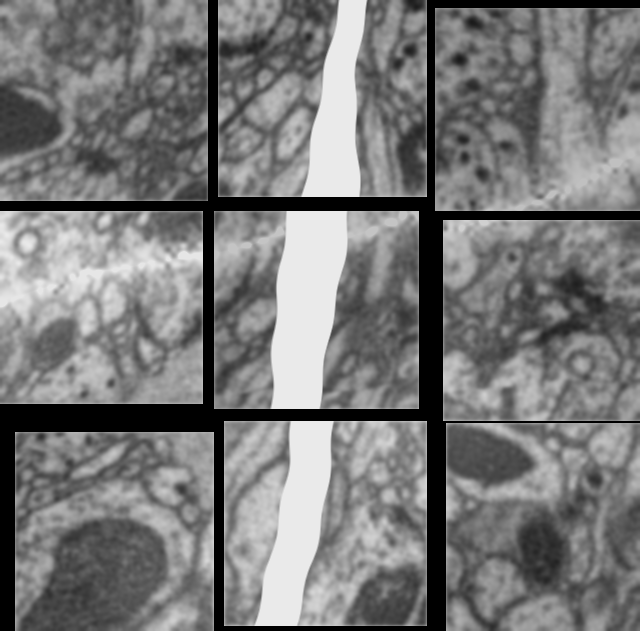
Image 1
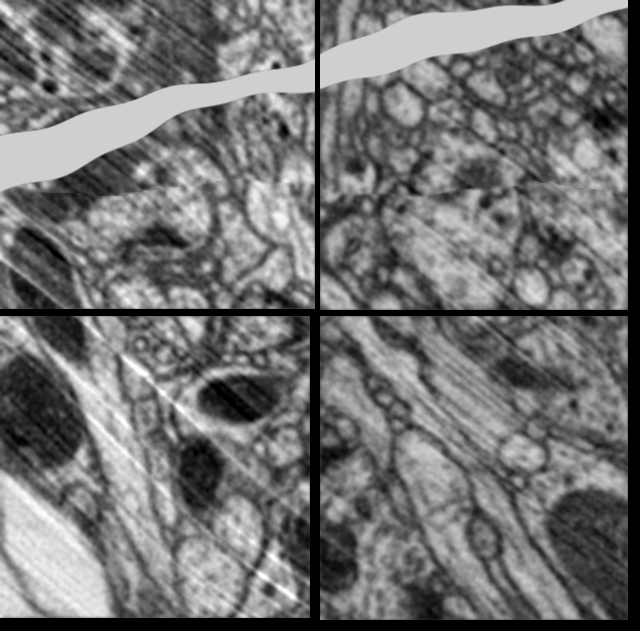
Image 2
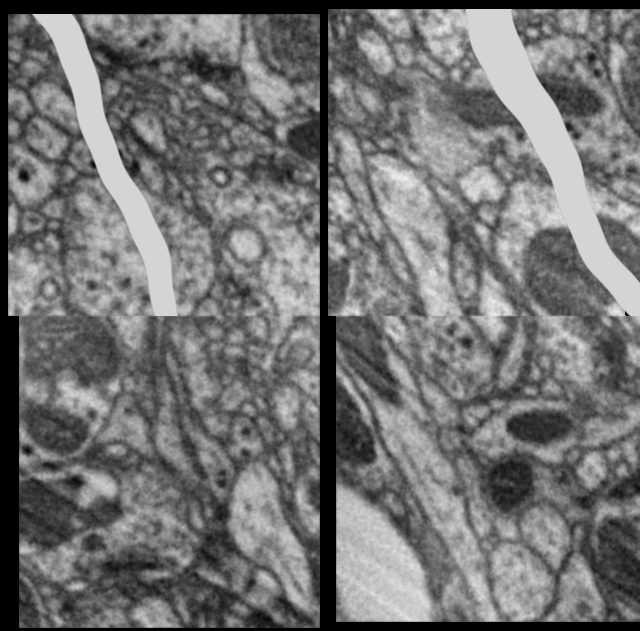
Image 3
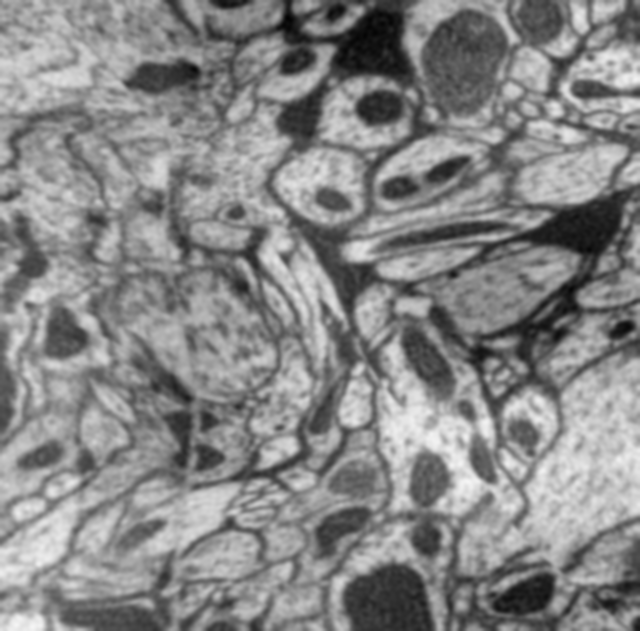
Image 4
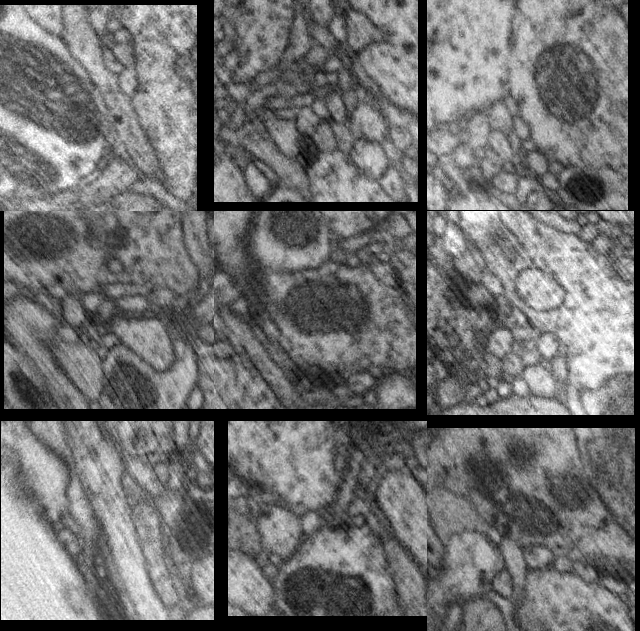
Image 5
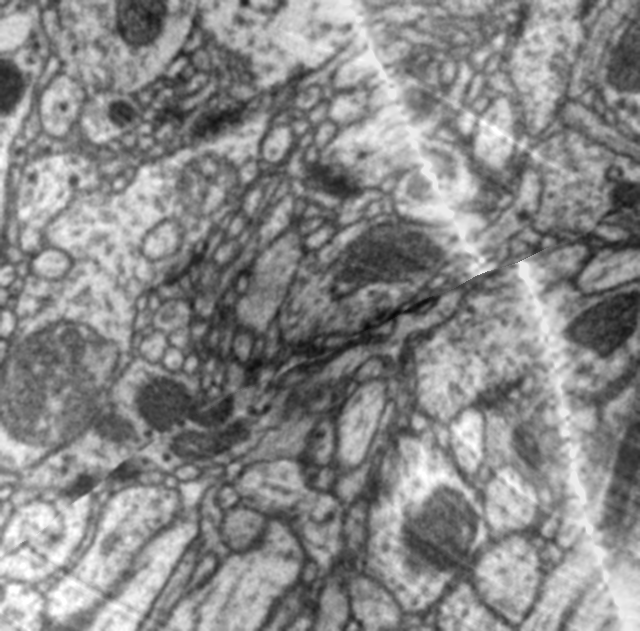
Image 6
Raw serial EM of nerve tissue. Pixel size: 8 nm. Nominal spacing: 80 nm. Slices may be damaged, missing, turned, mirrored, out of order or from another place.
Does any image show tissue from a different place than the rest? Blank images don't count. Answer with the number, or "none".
4

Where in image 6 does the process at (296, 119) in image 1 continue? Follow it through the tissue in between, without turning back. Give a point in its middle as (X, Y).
(346, 109)

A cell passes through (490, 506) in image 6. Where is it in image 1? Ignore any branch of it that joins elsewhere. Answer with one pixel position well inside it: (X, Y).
(500, 582)

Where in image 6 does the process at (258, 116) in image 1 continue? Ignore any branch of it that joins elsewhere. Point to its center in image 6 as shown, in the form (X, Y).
(352, 75)

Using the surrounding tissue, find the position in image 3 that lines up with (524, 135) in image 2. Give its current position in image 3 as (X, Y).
(188, 179)

